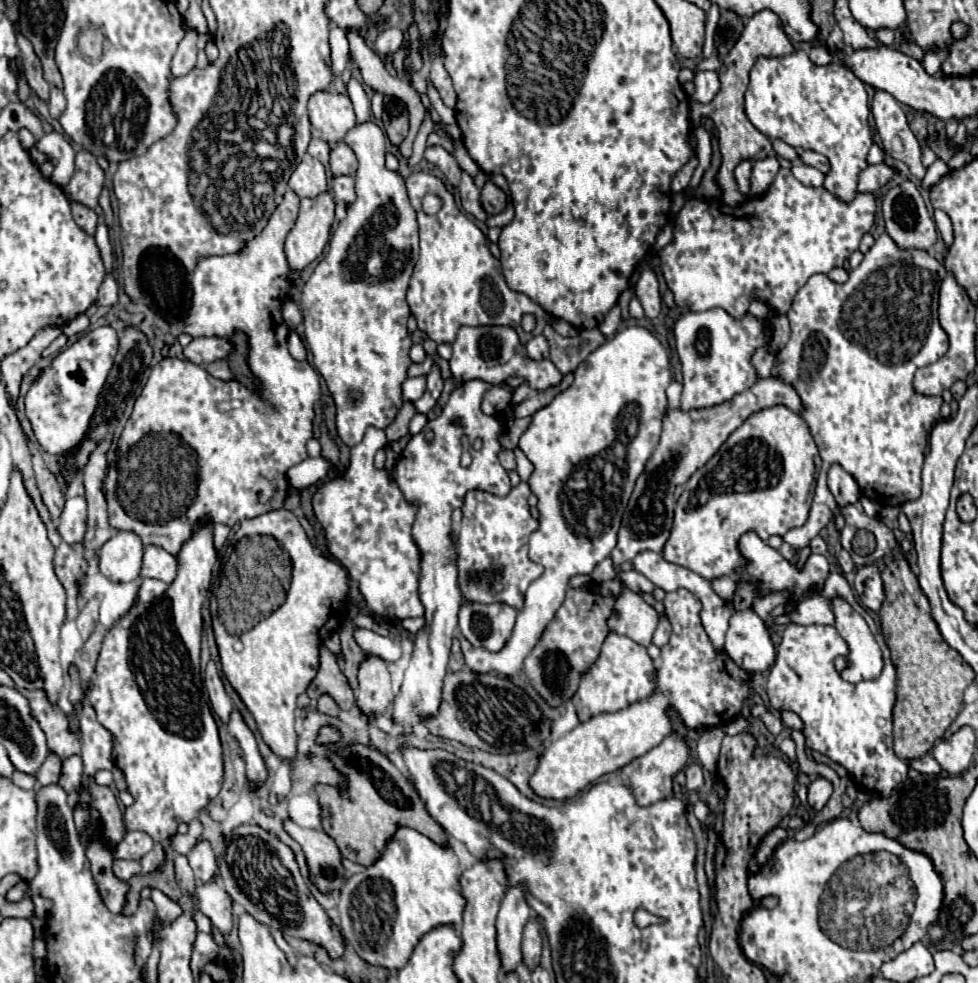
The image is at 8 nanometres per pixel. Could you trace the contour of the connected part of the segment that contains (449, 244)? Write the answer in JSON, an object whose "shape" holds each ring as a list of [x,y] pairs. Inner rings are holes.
{"shape":[[[422,171],[406,177],[406,189],[420,225],[420,259],[408,287],[408,305],[416,317],[418,329],[438,345],[454,343],[462,325],[510,325],[518,331],[522,343],[528,343],[534,335],[542,333],[548,313],[538,307],[538,303],[506,285],[502,265],[492,257],[484,233],[456,207],[452,191],[436,175]],[[428,191],[444,199],[444,207],[436,215],[422,213],[422,197]],[[526,313],[536,317],[536,329],[530,333],[522,329],[522,317]]]}

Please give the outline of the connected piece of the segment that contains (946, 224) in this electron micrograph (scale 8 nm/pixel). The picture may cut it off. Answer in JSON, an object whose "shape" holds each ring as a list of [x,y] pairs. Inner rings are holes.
{"shape":[[[934,212],[934,221],[944,243],[950,246],[953,243],[953,227],[950,218],[945,212]]]}

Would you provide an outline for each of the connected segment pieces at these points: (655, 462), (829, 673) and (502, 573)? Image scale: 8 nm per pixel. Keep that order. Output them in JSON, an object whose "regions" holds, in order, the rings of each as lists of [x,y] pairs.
{"regions":[[[[766,377],[758,379],[754,387],[738,393],[734,399],[724,401],[720,405],[702,407],[702,409],[670,409],[664,415],[662,421],[662,435],[660,443],[654,449],[652,457],[646,463],[644,473],[638,477],[634,493],[630,497],[630,503],[622,517],[622,527],[618,531],[618,545],[612,551],[612,561],[618,567],[624,561],[632,561],[640,551],[656,551],[660,553],[672,527],[672,513],[674,513],[674,489],[690,479],[694,471],[704,467],[708,459],[716,455],[716,451],[722,447],[722,443],[728,439],[728,435],[738,429],[744,419],[748,419],[752,413],[772,407],[772,405],[786,405],[788,409],[802,415],[802,399],[790,383],[786,383],[780,377]]],[[[854,601],[854,609],[866,619],[868,627],[874,633],[876,643],[880,643],[882,647],[882,657],[884,657],[884,667],[878,679],[872,681],[860,681],[860,683],[848,683],[840,677],[840,673],[834,667],[834,659],[837,656],[849,653],[849,648],[843,638],[839,635],[834,626],[828,625],[786,625],[786,631],[782,635],[782,641],[778,645],[778,653],[776,653],[776,661],[774,667],[770,669],[768,675],[768,697],[770,697],[770,707],[774,711],[794,711],[798,713],[798,717],[804,721],[804,735],[806,735],[806,745],[822,755],[828,755],[832,761],[840,763],[856,781],[858,789],[862,791],[872,791],[872,793],[880,793],[882,797],[888,797],[892,793],[892,789],[906,781],[908,777],[909,765],[908,761],[896,757],[893,749],[893,707],[896,701],[896,671],[894,665],[890,661],[890,651],[882,639],[882,635],[878,633],[872,617],[868,615],[868,611],[864,607],[858,605],[858,601]]],[[[520,483],[510,491],[506,497],[496,497],[486,491],[470,491],[464,499],[462,507],[462,525],[458,533],[458,587],[462,591],[462,597],[466,603],[504,603],[514,607],[516,611],[522,611],[522,599],[526,595],[528,585],[542,575],[542,567],[538,563],[530,561],[528,557],[528,539],[534,531],[538,531],[538,521],[530,513],[528,497],[530,497],[530,485]]]]}

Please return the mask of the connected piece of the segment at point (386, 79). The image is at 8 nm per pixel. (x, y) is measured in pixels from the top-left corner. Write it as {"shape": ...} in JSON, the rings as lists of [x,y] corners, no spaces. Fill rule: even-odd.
{"shape":[[[348,33],[348,41],[350,41],[350,53],[352,53],[352,63],[360,69],[362,79],[366,85],[370,85],[374,91],[378,93],[386,93],[386,95],[394,95],[398,99],[402,99],[410,111],[410,133],[406,135],[406,139],[398,145],[398,151],[402,157],[410,157],[412,155],[412,141],[418,133],[418,127],[424,119],[426,107],[420,103],[420,95],[418,91],[402,77],[392,77],[388,73],[388,69],[384,67],[382,57],[378,57],[358,33]]]}

